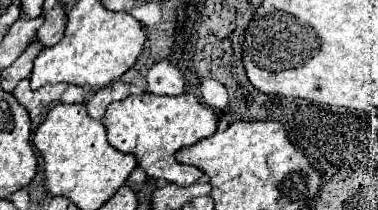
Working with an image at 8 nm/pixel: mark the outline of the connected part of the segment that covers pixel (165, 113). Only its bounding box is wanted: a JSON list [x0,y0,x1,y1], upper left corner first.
[103,93,217,187]

